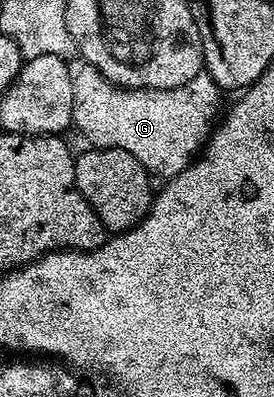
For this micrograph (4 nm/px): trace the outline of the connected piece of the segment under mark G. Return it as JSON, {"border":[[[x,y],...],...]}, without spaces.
{"border":[[[83,65],[80,66],[80,68],[80,71],[76,70],[73,75],[73,117],[71,121],[74,130],[79,130],[80,133],[88,139],[86,142],[90,144],[90,146],[108,147],[109,149],[125,149],[125,153],[133,153],[133,157],[137,157],[137,161],[141,161],[143,168],[152,176],[158,177],[158,175],[160,175],[160,180],[163,181],[175,178],[177,173],[181,173],[185,170],[196,156],[200,154],[201,148],[204,146],[205,140],[208,138],[217,116],[220,114],[219,95],[221,96],[221,89],[217,85],[217,81],[213,81],[206,73],[201,73],[197,77],[193,77],[193,81],[185,81],[185,85],[177,85],[173,89],[149,89],[148,87],[118,87],[117,84],[110,83],[96,67]]]}

